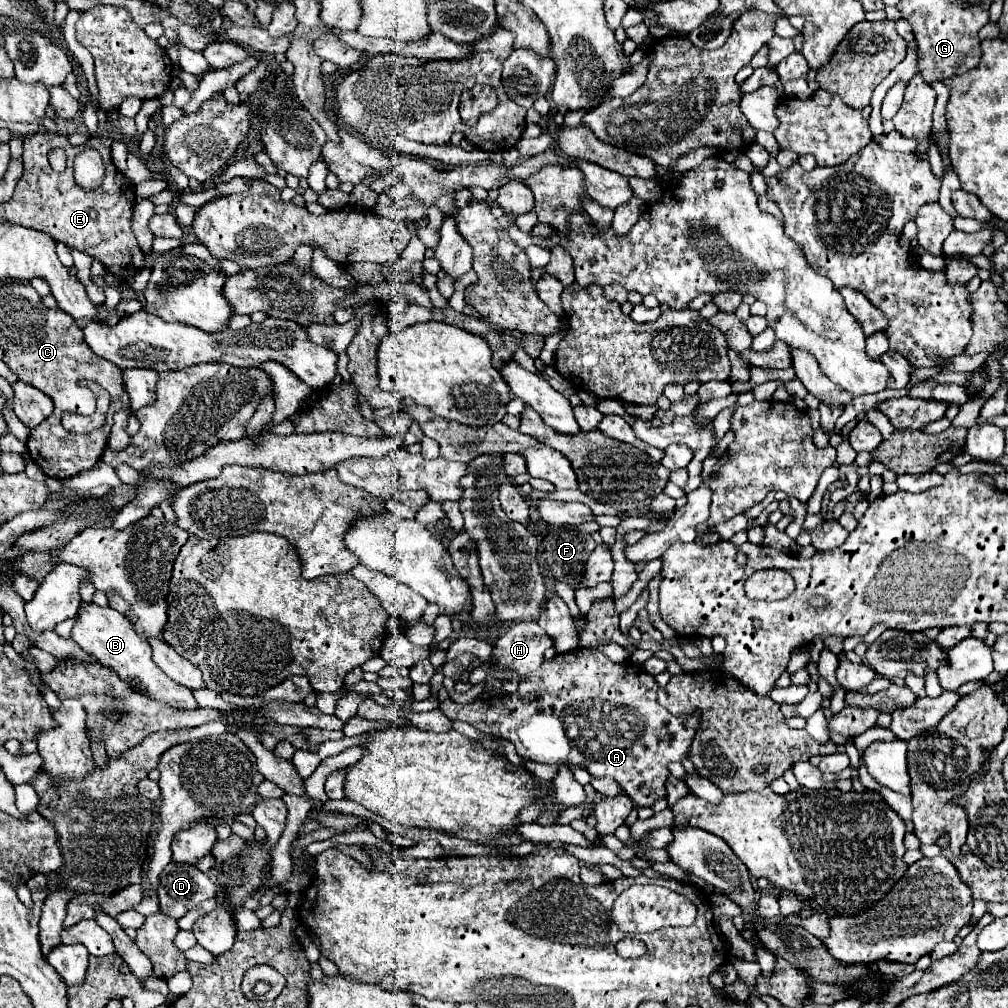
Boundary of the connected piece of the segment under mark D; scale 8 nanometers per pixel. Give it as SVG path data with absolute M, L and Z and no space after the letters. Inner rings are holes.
M171 862L159 880L161 884L157 896L161 902L161 912L175 920L185 916L199 902L215 896L215 884L195 866L179 866Z

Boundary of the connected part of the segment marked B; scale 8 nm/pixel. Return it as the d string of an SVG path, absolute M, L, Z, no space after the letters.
M81 604L77 624L71 632L71 638L87 652L91 654L101 666L115 672L123 682L127 682L135 692L143 694L149 700L165 702L169 706L179 706L187 710L195 710L197 702L193 698L193 692L185 686L179 686L175 680L171 680L151 658L151 646L145 638L139 638L133 630L133 624L119 614L113 608L101 608L97 604Z

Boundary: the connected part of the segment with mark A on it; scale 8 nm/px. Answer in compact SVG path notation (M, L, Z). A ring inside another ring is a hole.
M577 648L545 660L537 670L537 680L533 680L533 674L529 674L527 680L519 682L517 692L509 694L503 700L495 700L489 708L483 706L481 700L475 700L471 704L445 700L439 704L439 710L411 712L407 714L407 718L413 726L429 732L451 730L447 718L463 720L483 732L483 746L495 750L497 754L503 754L503 748L493 742L497 736L487 734L499 734L511 740L517 754L527 760L545 764L573 764L585 768L593 778L613 778L637 806L653 806L657 800L667 796L665 784L669 776L669 764L683 762L689 756L691 742L699 730L699 712L693 712L689 716L673 716L669 710L659 706L657 690L659 686L655 682L655 676L647 674L641 664L635 664L631 660L617 664L593 648Z

